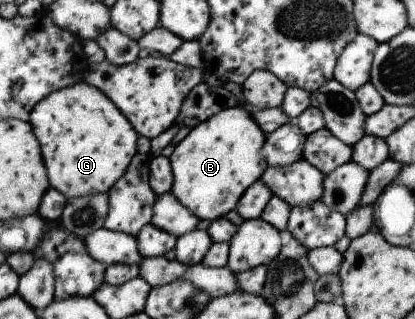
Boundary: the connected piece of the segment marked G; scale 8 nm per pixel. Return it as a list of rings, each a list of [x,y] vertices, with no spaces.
[[[83,80],[46,96],[40,100],[28,114],[28,124],[38,142],[40,158],[46,170],[49,187],[58,190],[65,199],[106,193],[124,174],[132,156],[136,153],[138,135],[116,108],[98,88],[86,84]]]

